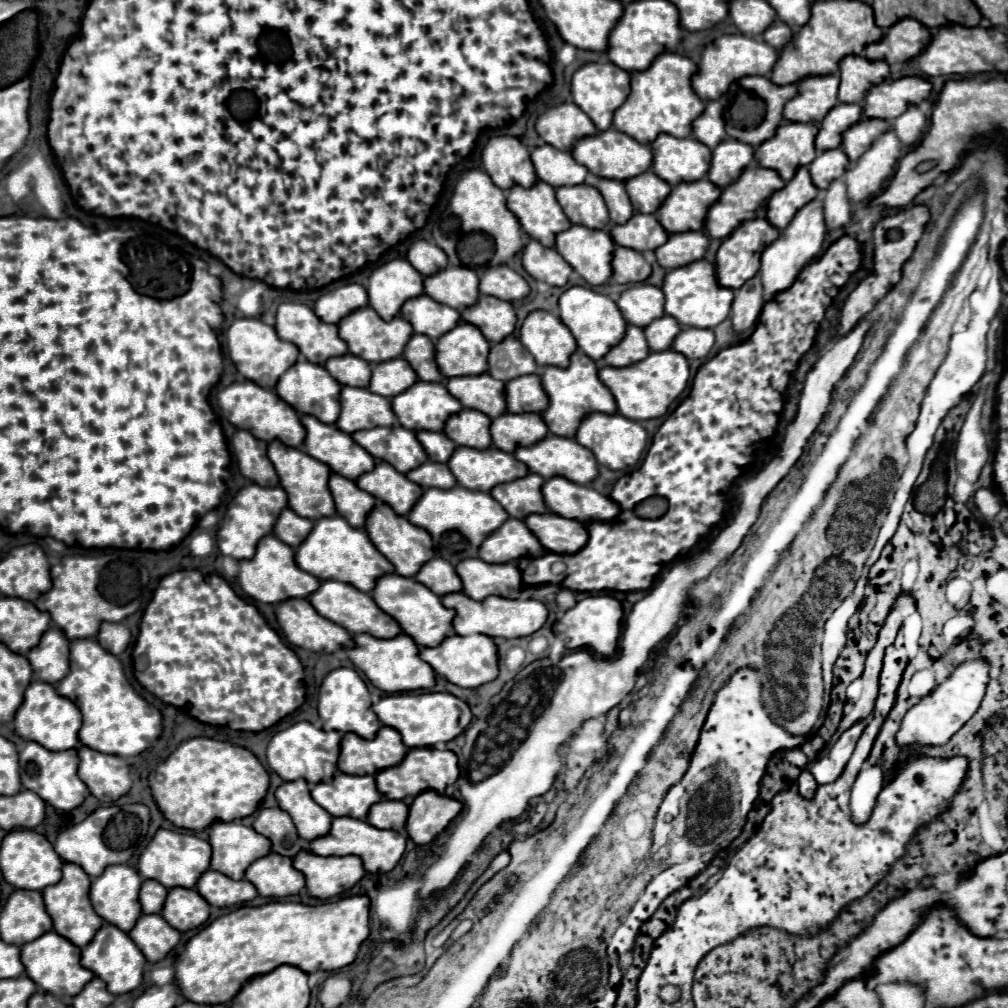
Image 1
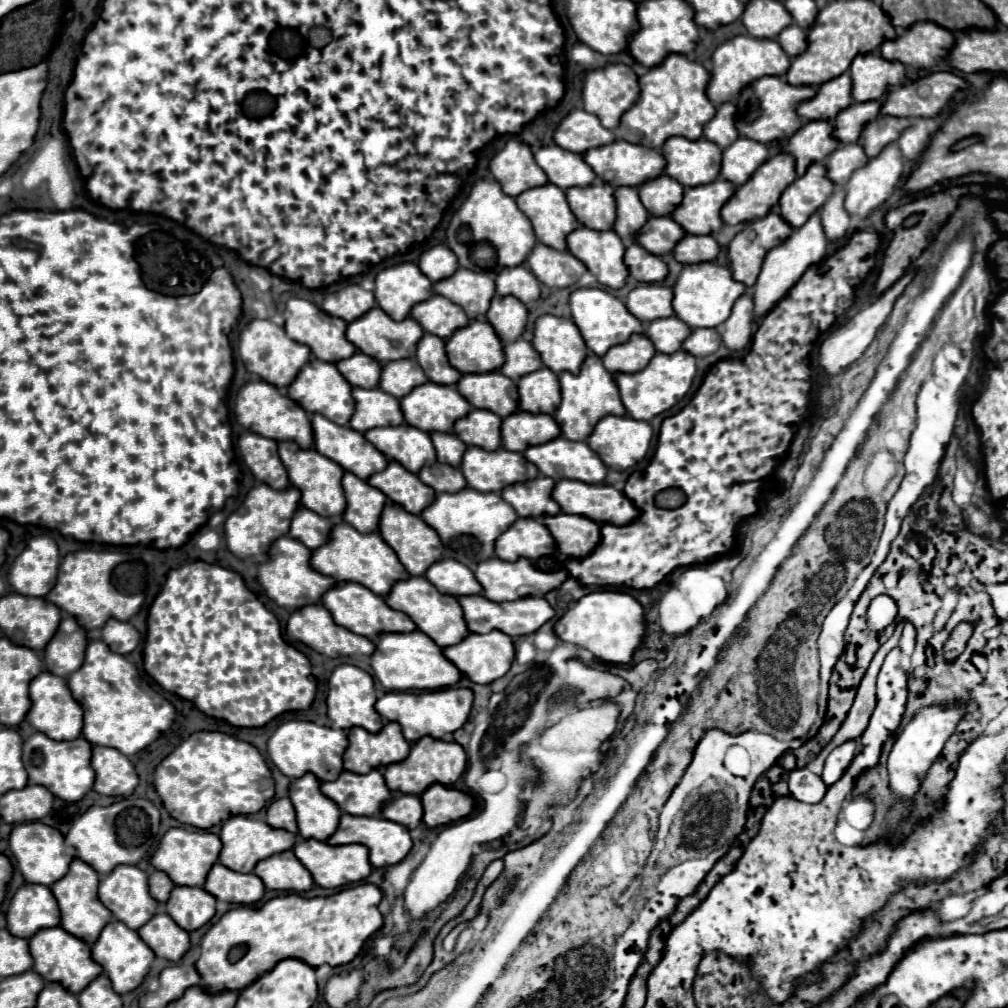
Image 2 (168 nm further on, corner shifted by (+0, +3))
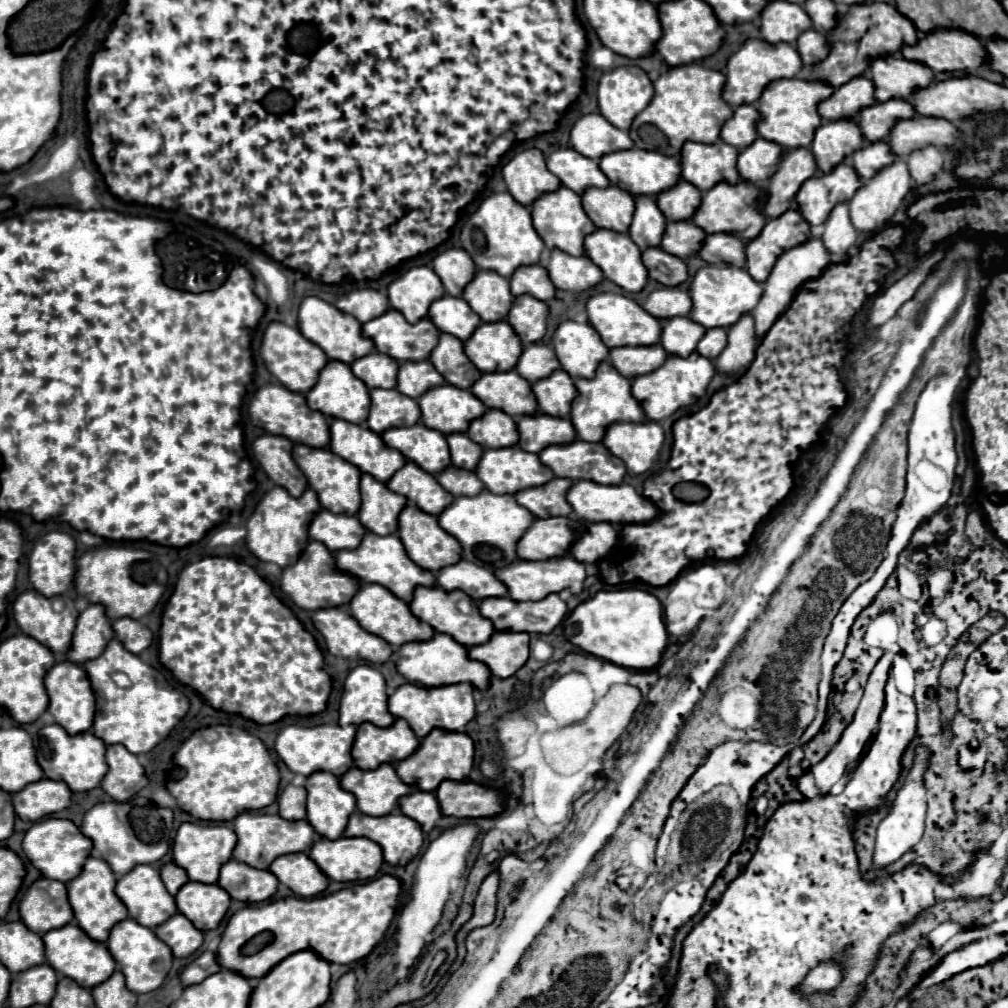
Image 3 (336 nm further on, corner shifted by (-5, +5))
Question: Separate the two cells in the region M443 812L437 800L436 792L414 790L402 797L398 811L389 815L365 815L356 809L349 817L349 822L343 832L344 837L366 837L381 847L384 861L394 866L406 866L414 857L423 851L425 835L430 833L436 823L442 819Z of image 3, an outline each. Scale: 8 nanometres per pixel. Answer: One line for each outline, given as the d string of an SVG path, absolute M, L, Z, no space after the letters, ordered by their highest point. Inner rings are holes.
M414 790L401 798L398 811L417 821L425 835L444 817L436 792Z
M356 809L349 817L349 822L343 832L344 837L366 837L381 847L384 861L394 866L406 866L414 857L423 851L425 834L417 821L396 811L389 815L371 816L365 815Z

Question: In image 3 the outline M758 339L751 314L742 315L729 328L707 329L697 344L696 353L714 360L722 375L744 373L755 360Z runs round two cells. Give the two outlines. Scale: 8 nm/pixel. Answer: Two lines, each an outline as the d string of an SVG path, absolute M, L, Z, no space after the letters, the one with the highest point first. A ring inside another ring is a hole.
M742 315L737 323L728 328L728 342L723 352L714 360L714 367L722 375L744 373L755 360L756 348L758 339L753 316Z
M716 327L707 329L701 341L697 344L696 353L715 360L723 352L728 342L728 328Z

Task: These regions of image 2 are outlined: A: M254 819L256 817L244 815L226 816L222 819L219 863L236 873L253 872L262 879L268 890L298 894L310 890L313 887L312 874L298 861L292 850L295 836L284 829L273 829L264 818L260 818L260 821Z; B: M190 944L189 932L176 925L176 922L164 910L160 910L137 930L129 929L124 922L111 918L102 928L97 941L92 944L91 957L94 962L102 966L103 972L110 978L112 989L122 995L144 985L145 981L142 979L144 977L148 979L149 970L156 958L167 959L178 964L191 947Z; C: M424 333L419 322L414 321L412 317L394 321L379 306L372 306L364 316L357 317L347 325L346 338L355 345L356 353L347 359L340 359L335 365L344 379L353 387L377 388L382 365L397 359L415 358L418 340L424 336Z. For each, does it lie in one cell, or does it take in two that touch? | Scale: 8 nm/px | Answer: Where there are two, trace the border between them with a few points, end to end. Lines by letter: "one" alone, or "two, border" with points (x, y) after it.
A: two, border (291, 849), (282, 850), (267, 856), (252, 869), (253, 871)
B: two, border (137, 930), (139, 938), (154, 953), (155, 958)
C: two, border (357, 350), (373, 356), (382, 364)

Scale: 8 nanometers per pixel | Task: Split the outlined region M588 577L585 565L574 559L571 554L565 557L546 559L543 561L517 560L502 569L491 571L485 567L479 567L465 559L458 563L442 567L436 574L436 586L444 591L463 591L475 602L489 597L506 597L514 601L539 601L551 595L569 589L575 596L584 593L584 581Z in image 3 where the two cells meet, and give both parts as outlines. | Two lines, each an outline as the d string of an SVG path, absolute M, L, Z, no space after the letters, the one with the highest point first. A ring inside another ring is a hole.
M571 554L543 561L517 560L507 567L494 570L494 575L505 584L508 597L514 601L539 601L564 589L569 589L575 596L581 596L584 593L583 582L588 577L585 565Z
M463 558L437 572L436 586L449 592L463 591L475 602L489 597L508 596L505 584L494 575L494 571L479 567Z

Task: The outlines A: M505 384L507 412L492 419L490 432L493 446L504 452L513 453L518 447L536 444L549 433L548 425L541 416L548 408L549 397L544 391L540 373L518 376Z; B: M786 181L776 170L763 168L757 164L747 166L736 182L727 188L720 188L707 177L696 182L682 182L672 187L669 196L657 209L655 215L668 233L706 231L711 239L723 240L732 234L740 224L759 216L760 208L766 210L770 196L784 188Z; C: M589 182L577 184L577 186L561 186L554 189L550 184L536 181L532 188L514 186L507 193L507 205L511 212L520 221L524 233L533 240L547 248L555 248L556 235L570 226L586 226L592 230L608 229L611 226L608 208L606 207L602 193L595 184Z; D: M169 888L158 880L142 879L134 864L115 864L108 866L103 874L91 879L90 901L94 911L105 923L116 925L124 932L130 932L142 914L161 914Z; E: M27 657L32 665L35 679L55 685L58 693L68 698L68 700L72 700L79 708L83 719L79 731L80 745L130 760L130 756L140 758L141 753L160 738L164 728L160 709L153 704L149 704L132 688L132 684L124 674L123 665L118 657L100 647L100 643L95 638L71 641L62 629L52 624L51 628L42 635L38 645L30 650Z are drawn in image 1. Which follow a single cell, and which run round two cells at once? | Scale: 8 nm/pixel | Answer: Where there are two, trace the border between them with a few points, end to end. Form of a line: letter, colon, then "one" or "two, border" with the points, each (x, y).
A: two, border (507, 411), (524, 412), (540, 413)
B: two, border (722, 189), (717, 199), (707, 210), (704, 229)
C: two, border (556, 189), (555, 198), (563, 213), (573, 224)
D: two, border (143, 879), (138, 893), (143, 913)
E: two, border (71, 641), (69, 643), (69, 667), (67, 673), (56, 685)

